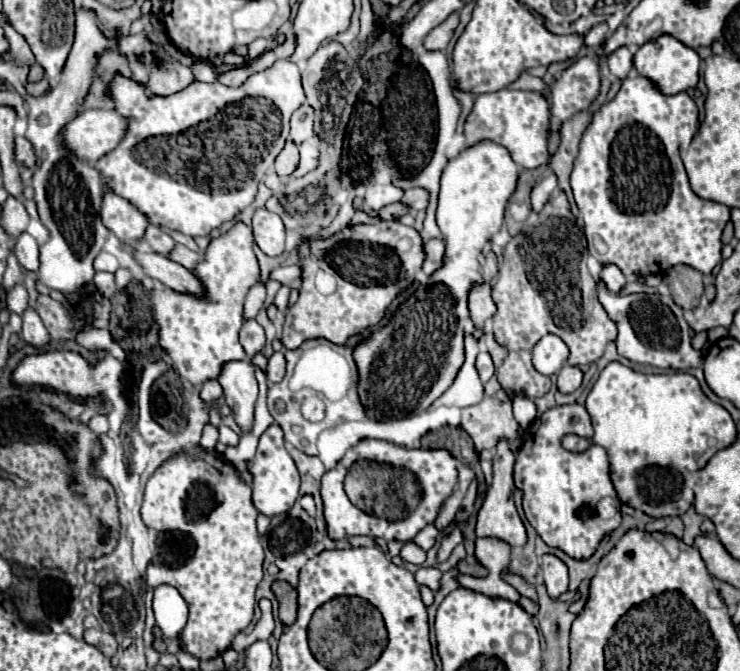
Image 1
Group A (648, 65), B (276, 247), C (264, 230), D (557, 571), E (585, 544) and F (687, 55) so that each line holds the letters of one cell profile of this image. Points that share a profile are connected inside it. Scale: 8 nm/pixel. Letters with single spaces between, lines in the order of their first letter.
A F
B C
D
E

